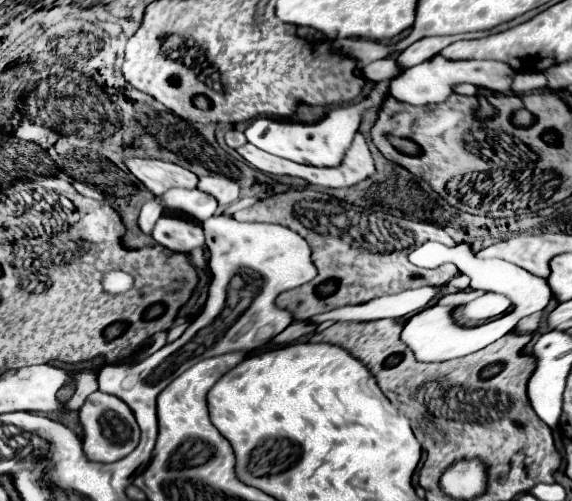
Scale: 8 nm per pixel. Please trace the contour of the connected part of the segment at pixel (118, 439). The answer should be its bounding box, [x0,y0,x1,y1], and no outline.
[78,390,140,464]

